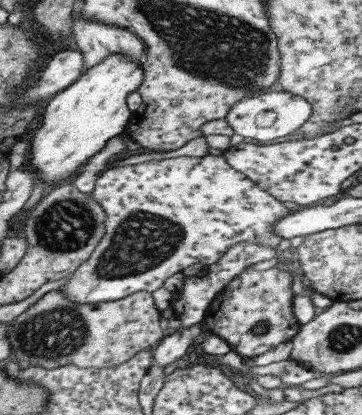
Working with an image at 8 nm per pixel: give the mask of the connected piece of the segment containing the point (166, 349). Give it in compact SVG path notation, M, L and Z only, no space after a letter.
M200 323L190 328L182 326L182 331L169 331L155 350L155 364L163 368L168 368L174 362L178 364L180 358L190 352L190 347L200 334L202 334Z

